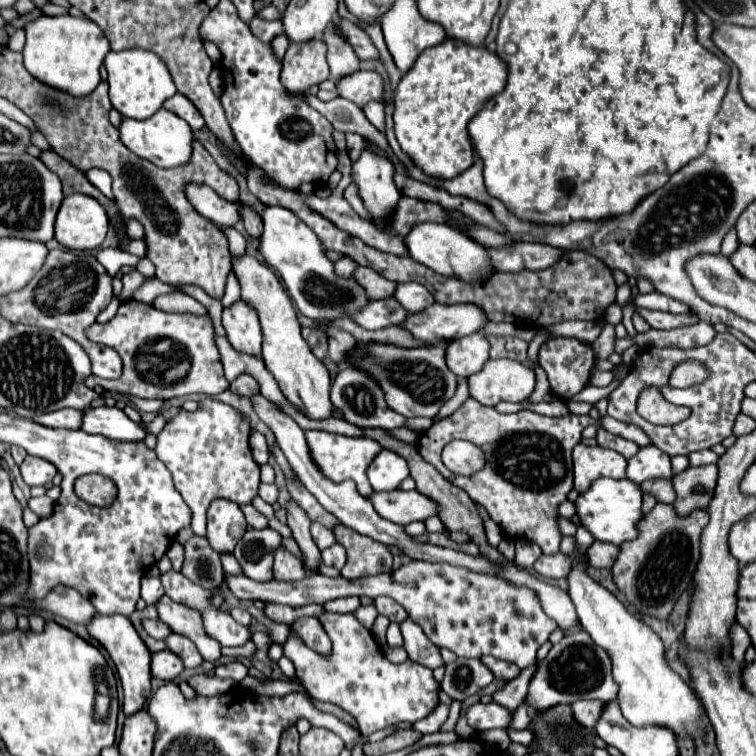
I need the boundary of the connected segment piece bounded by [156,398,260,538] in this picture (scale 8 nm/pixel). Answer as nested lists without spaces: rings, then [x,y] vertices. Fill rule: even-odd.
[[[200,400],[196,412],[182,410],[158,434],[156,454],[172,472],[174,486],[192,510],[192,530],[206,538],[206,508],[214,498],[226,498],[238,505],[250,504],[258,494],[260,466],[254,462],[248,446],[250,426],[238,410],[218,400]]]

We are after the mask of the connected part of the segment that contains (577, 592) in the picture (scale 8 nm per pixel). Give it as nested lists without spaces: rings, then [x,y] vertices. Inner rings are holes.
[[[578,552],[578,558],[572,560],[574,570],[570,570],[566,578],[568,594],[576,608],[580,626],[600,648],[608,652],[612,660],[612,676],[618,684],[616,702],[620,704],[624,718],[640,728],[662,726],[672,730],[680,738],[704,738],[706,730],[702,716],[706,714],[706,708],[688,686],[688,682],[684,682],[680,674],[670,668],[662,638],[644,620],[630,614],[626,606],[616,598],[616,594],[612,594],[588,574],[588,558],[584,554]]]

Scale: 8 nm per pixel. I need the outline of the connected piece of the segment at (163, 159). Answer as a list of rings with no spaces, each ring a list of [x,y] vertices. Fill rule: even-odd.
[[[164,108],[158,110],[158,114],[154,114],[154,118],[148,118],[142,122],[126,118],[120,126],[120,138],[136,156],[150,160],[158,168],[182,166],[192,156],[194,138],[192,138],[190,126],[186,126],[186,122],[182,118],[178,118],[176,114],[170,114],[170,110],[164,110]]]

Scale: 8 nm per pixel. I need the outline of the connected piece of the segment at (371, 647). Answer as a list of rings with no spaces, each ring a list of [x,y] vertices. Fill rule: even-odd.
[[[326,612],[320,616],[320,622],[332,640],[332,654],[329,657],[315,654],[316,652],[304,645],[295,633],[289,634],[283,647],[283,655],[293,662],[296,676],[303,681],[304,687],[314,689],[314,700],[332,702],[340,706],[342,710],[346,710],[350,716],[354,716],[362,734],[366,736],[386,726],[392,726],[392,724],[400,724],[400,722],[412,724],[416,720],[422,720],[438,706],[438,682],[434,680],[430,668],[420,666],[418,662],[412,662],[412,660],[406,660],[402,664],[392,664],[390,660],[386,660],[370,630],[364,628],[358,620],[354,620],[352,614]]]

